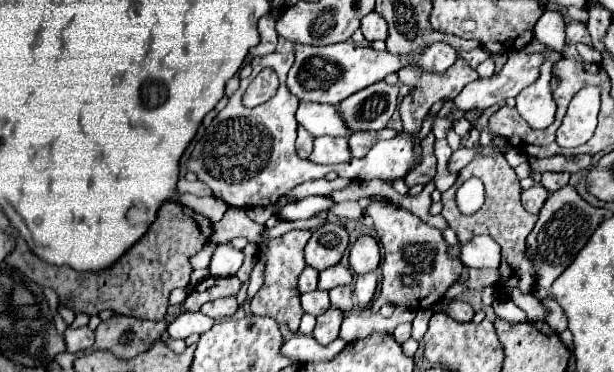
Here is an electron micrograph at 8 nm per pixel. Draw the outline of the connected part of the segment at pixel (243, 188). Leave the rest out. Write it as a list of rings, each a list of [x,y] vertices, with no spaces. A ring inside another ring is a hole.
[[[273,52],[263,58],[253,58],[251,66],[253,66],[251,76],[241,80],[237,92],[229,98],[229,104],[215,116],[213,124],[205,130],[203,138],[195,144],[185,164],[187,170],[195,172],[213,190],[213,196],[237,208],[275,204],[297,184],[305,180],[323,178],[327,172],[333,170],[333,166],[321,166],[309,160],[301,160],[295,152],[295,138],[297,138],[295,110],[299,106],[299,100],[285,86],[287,72],[293,66],[293,54]],[[263,68],[273,68],[277,72],[279,90],[265,104],[247,110],[241,104],[241,94],[245,92],[251,78],[255,78]],[[233,202],[241,202],[241,204],[233,204]]]

